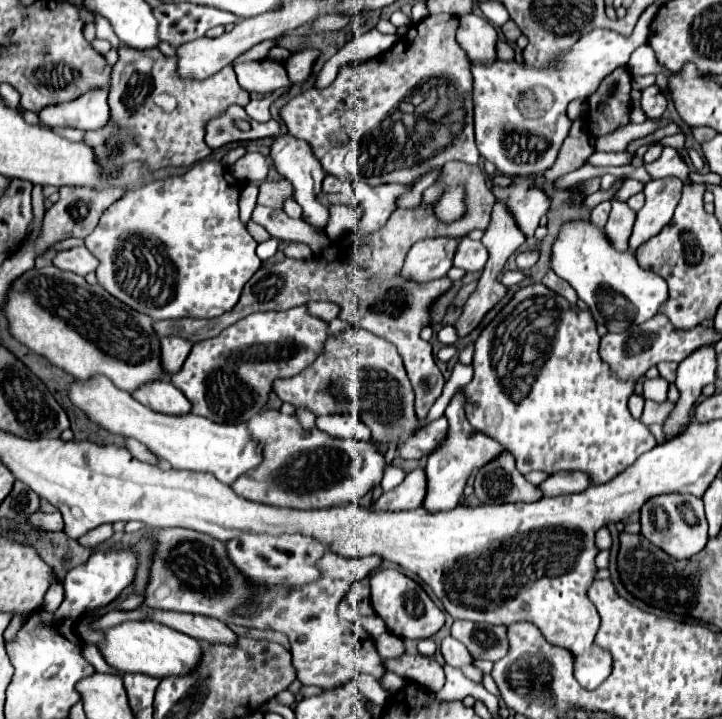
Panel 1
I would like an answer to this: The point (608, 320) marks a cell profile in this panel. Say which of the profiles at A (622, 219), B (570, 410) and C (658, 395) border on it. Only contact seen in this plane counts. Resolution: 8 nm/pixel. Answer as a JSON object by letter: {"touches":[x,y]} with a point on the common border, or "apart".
{"A":{"touches":[611,243]},"B":{"touches":[592,316]},"C":"apart"}

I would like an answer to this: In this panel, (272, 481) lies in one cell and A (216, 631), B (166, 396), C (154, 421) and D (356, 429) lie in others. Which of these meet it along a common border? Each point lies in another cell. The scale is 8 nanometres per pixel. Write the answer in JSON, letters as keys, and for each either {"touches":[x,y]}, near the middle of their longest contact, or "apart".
{"A":"apart","B":"apart","C":{"touches":[262,456]},"D":{"touches":[341,439]}}

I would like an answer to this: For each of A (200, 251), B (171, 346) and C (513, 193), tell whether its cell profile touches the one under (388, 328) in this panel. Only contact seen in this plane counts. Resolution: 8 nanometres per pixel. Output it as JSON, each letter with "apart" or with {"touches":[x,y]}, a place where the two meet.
{"A":{"touches":[213,316]},"B":{"touches":[179,336]},"C":{"touches":[493,192]}}

